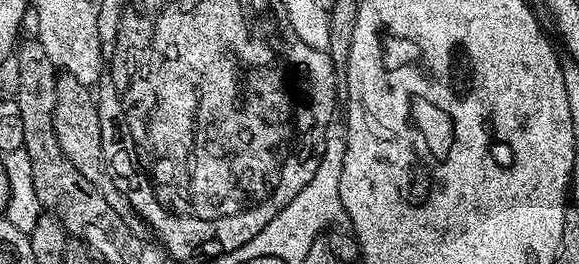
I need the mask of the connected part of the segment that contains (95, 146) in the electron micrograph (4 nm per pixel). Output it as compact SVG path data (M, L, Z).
M65 73L59 74L56 81L54 128L56 137L60 141L60 149L64 149L64 157L68 157L68 161L72 161L72 165L76 165L76 169L80 169L82 176L87 181L92 181L92 185L96 185L96 189L100 189L100 193L104 193L104 201L108 201L108 205L112 205L112 209L116 209L116 213L120 213L120 221L124 221L124 225L128 225L128 229L132 229L134 236L139 241L145 240L145 235L148 235L146 222L134 212L133 205L126 200L124 193L120 193L120 189L116 189L106 168L100 141L100 113L95 92L87 84L76 81L76 77Z

